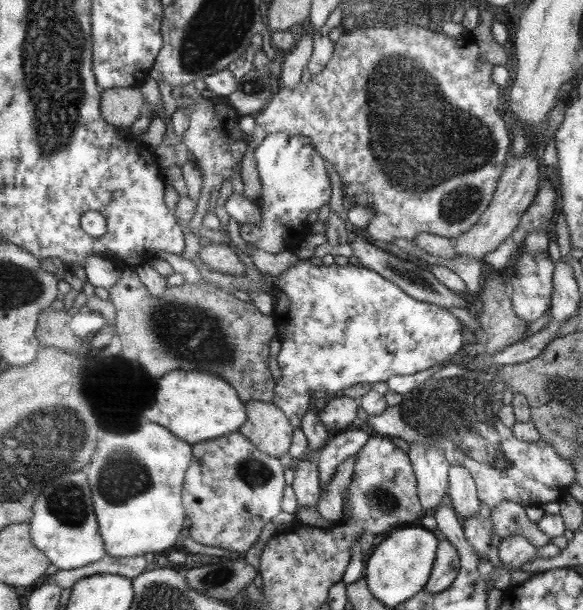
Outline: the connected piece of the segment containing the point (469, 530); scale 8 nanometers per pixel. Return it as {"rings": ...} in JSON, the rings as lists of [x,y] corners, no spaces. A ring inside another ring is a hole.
{"rings":[[[481,504],[477,512],[462,521],[466,541],[469,542],[480,559],[488,559],[493,568],[502,565],[498,556],[499,537],[495,534],[495,526],[491,523],[491,510],[488,505]]]}

